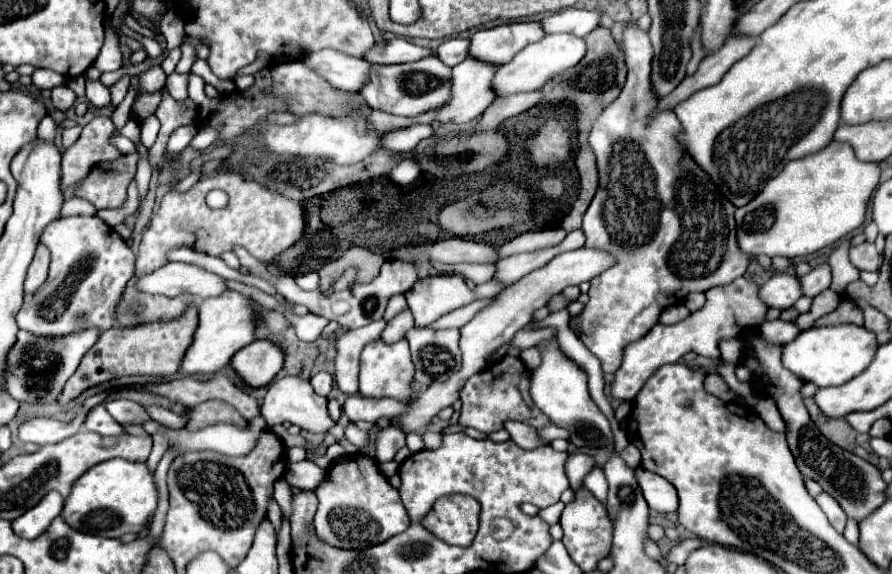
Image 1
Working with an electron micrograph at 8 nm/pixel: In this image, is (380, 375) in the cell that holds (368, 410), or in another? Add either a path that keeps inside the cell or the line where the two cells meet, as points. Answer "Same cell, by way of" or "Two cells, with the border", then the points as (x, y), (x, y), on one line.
Two cells, with the border (358, 394), (372, 400), (391, 398), (392, 400), (408, 403)

